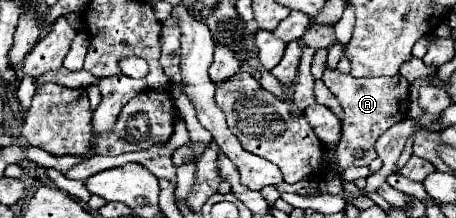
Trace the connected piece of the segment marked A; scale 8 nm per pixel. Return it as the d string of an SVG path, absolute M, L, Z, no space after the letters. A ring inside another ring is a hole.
M325 70L323 74L325 86L335 94L341 102L345 120L343 120L343 136L337 144L337 172L349 166L369 166L371 160L377 158L375 142L377 138L389 130L393 124L401 122L407 116L407 98L409 98L409 82L403 76L395 78L353 78L351 74L343 74L339 70ZM361 150L361 158L353 158L353 154Z

